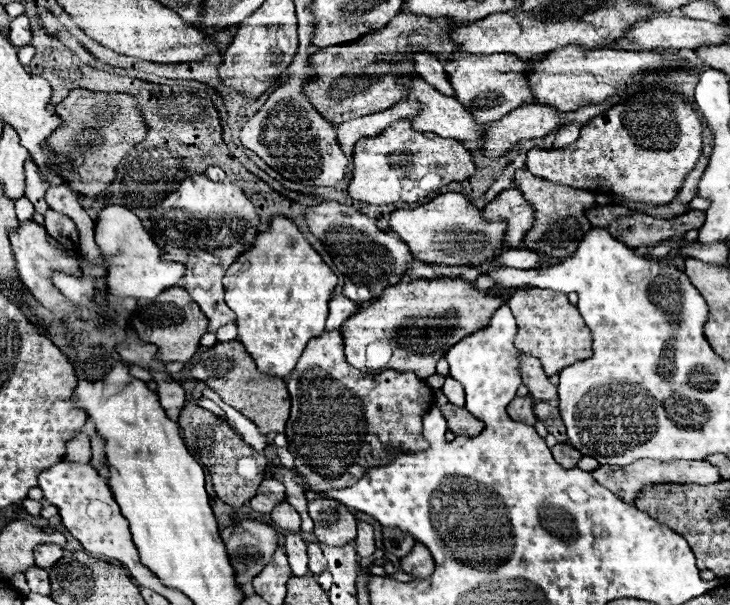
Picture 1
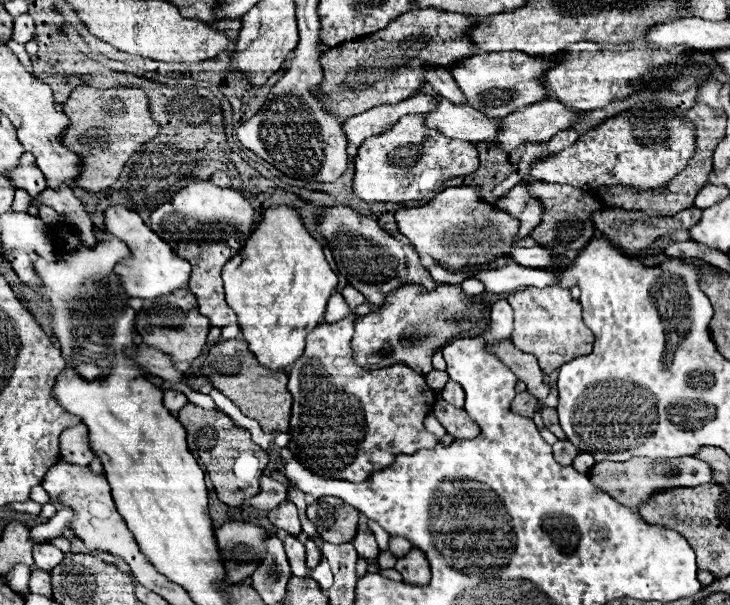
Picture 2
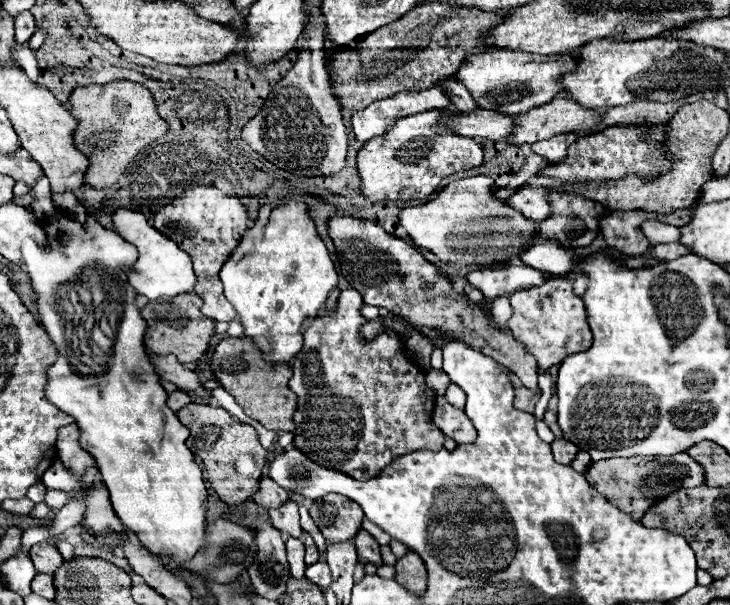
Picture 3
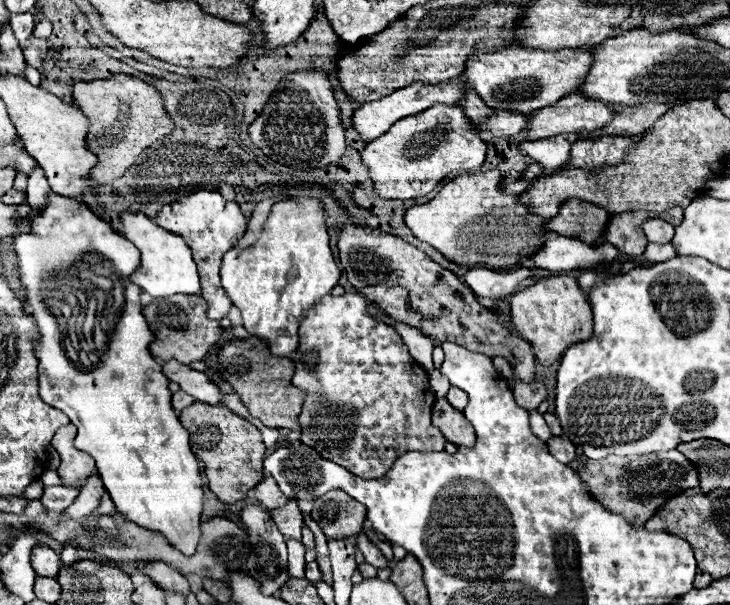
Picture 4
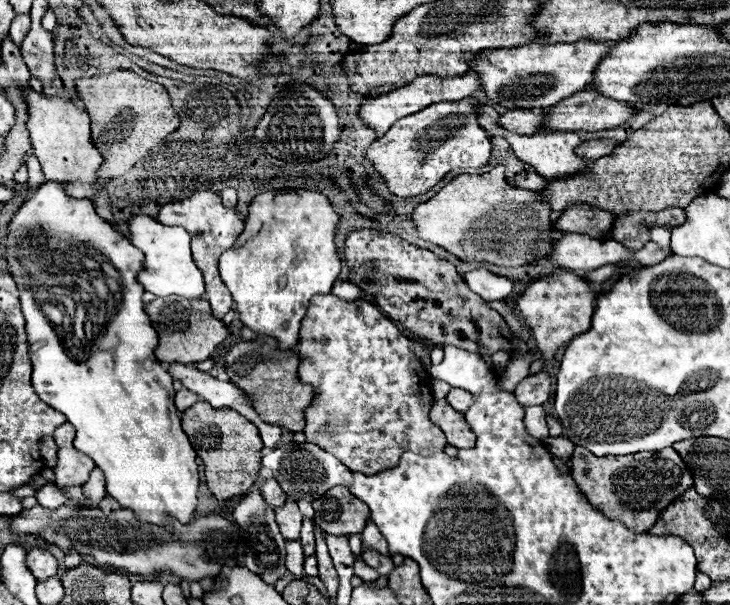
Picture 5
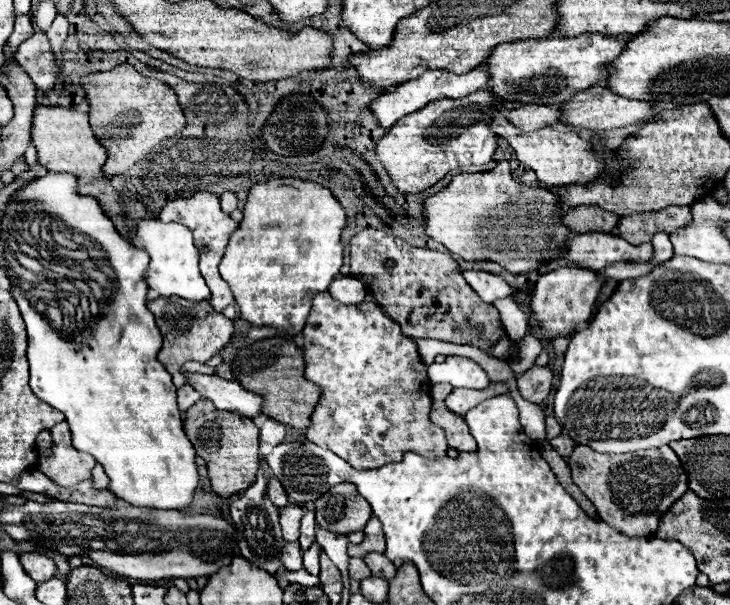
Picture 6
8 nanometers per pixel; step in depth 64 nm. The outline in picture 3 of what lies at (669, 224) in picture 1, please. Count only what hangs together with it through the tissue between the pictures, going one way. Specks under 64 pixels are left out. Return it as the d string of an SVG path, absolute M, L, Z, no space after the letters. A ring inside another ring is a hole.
M644 210L630 212L612 212L602 218L600 232L610 248L616 248L628 256L642 256L646 252L646 236L640 230L640 224L652 214ZM674 210L672 214L662 214L662 216L654 216L654 218L666 222L666 224L672 224L672 226L684 226L690 220L690 212L688 210Z

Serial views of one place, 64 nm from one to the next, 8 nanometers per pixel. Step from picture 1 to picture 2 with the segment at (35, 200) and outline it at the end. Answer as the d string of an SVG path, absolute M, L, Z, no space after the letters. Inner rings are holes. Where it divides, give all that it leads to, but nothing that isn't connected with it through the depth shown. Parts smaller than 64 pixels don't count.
M24 152L20 156L20 164L10 168L8 176L12 178L14 186L24 188L30 196L38 196L46 188L46 178L42 176L42 170L36 166L34 156L30 156L30 152Z

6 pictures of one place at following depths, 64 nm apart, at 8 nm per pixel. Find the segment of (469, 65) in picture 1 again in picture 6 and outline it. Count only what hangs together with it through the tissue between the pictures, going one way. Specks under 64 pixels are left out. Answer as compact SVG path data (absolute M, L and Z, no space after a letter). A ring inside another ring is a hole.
M596 32L574 38L526 38L498 44L490 54L490 62L482 66L490 70L490 90L504 100L518 100L522 104L560 104L590 86L602 84L628 40L630 36L604 36Z

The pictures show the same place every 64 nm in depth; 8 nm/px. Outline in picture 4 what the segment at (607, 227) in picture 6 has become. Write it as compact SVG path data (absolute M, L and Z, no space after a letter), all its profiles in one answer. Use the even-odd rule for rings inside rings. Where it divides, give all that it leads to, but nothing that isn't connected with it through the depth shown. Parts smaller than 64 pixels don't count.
M568 200L560 206L560 212L550 218L546 230L558 232L560 236L574 236L584 242L596 242L610 220L610 214L590 202L582 200Z

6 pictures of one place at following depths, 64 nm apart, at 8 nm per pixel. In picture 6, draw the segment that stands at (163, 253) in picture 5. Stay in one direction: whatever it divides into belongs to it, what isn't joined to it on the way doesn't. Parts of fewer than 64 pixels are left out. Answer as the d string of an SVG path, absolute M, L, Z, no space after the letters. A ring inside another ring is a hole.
M140 220L136 224L136 234L142 240L144 250L150 254L150 266L146 272L146 282L160 296L180 296L198 304L202 300L210 300L210 290L198 270L200 252L194 244L192 232L178 222L160 222L160 220Z

